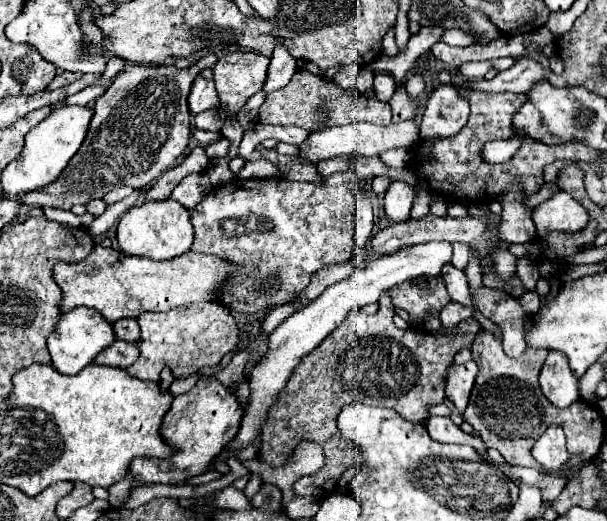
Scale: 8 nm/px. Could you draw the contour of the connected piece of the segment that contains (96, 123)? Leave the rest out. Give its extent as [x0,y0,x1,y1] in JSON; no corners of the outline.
[19,54,217,210]

